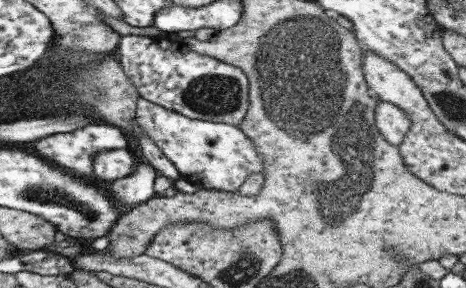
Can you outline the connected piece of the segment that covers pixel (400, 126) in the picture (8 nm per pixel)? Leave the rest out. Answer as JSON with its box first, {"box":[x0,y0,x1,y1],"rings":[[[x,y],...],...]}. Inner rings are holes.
{"box":[374,101,411,146],"rings":[[[378,101],[374,123],[387,142],[399,146],[411,128],[411,120],[403,110],[389,102]]]}

